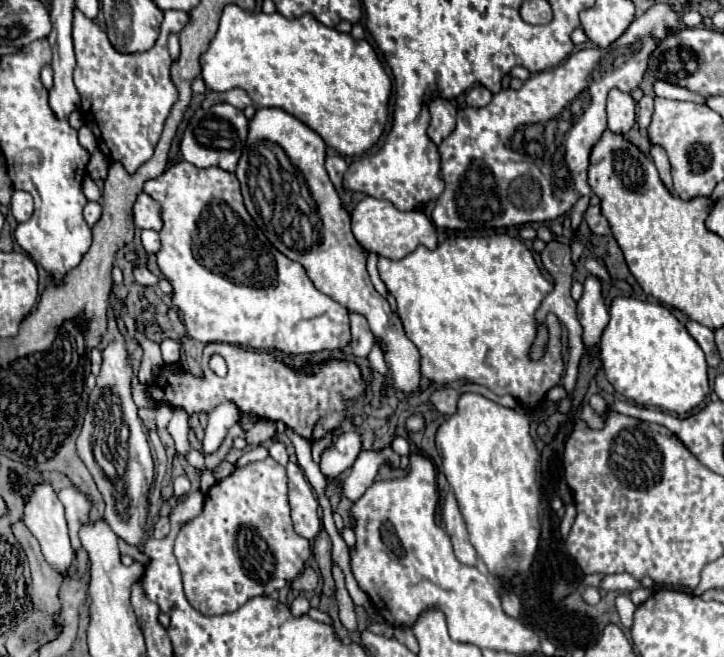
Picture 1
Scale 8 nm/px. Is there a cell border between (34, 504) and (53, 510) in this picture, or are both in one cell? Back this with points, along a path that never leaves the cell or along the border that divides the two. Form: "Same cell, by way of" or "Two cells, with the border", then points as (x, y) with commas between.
Same cell, by way of (42, 514)

